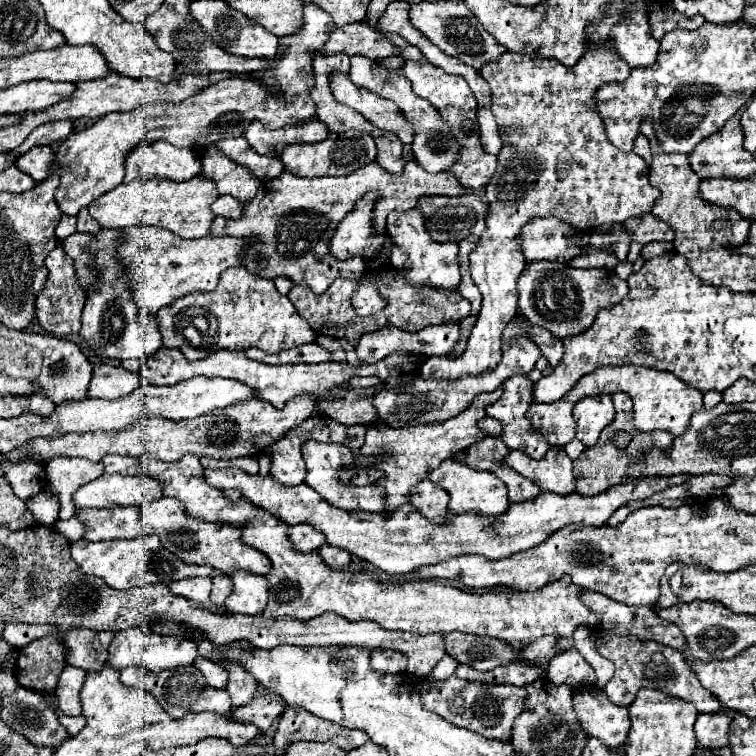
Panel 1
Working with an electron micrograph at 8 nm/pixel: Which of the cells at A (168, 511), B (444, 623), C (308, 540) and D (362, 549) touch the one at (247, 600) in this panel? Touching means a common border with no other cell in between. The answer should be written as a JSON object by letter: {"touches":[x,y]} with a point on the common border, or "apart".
{"A":{"touches":[248,571]},"B":{"touches":[268,582]},"C":"apart","D":"apart"}

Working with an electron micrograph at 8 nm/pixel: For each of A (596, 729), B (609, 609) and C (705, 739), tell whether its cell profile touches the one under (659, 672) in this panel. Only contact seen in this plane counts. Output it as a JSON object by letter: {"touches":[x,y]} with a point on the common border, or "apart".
{"A":{"touches":[611,700]},"B":{"touches":[643,639]},"C":{"touches":[711,713]}}

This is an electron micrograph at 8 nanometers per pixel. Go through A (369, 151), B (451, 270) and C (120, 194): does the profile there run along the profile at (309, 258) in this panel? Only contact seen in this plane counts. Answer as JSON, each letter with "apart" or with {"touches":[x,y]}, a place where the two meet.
{"A":{"touches":[329,175]},"B":{"touches":[395,210]},"C":{"touches":[210,225]}}

